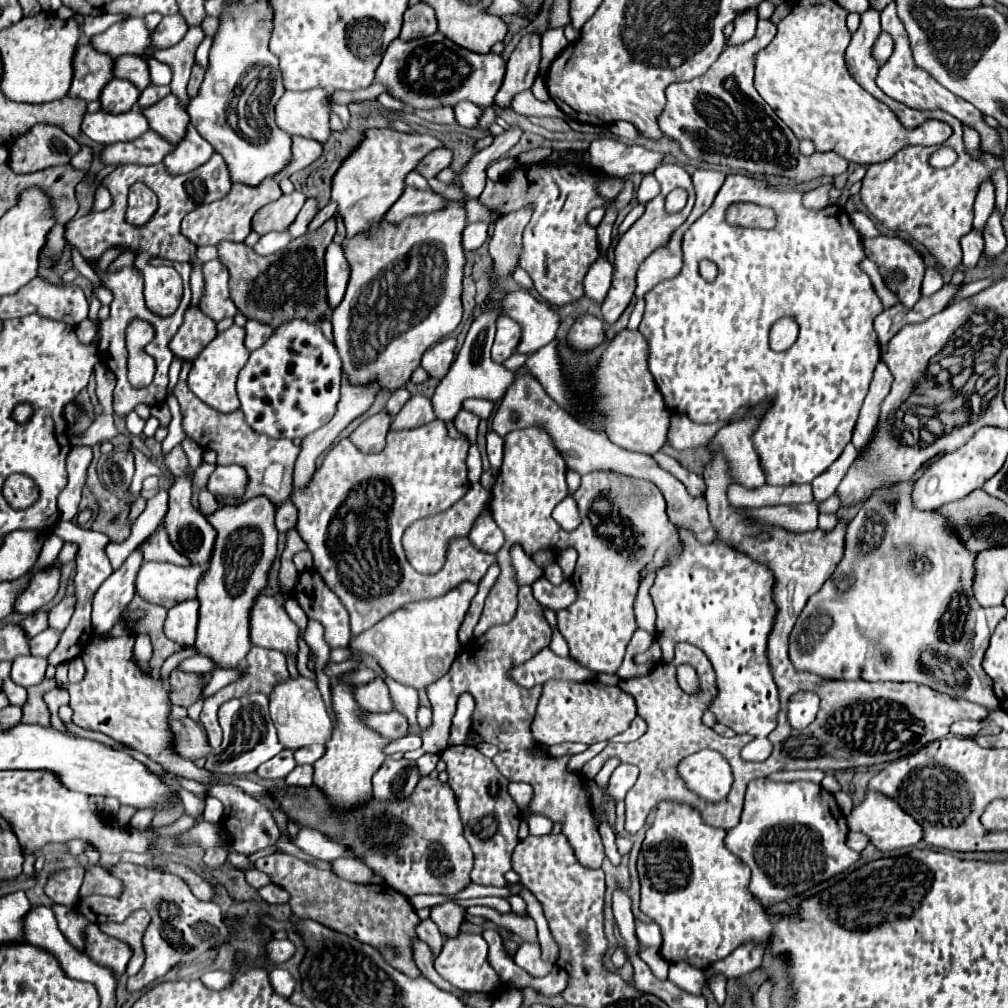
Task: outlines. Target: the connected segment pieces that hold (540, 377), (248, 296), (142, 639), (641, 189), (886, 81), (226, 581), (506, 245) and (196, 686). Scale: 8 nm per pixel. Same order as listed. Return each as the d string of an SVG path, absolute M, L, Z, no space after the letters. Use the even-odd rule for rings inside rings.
M621 330L613 340L607 340L597 366L589 376L589 390L579 390L573 384L573 378L565 374L563 362L557 352L557 340L539 348L525 362L527 372L543 384L543 390L569 414L579 418L583 424L593 430L605 432L607 438L633 452L655 454L667 442L669 428L669 408L663 404L661 392L655 388L653 376L647 368L649 344L639 330Z
M327 220L319 230L307 232L305 236L299 236L291 240L291 244L275 252L275 272L269 274L271 258L259 256L251 246L247 244L235 244L235 242L219 242L219 260L229 270L229 290L231 300L239 308L239 312L247 320L257 320L263 324L269 324L271 328L277 328L285 322L291 322L295 318L307 320L311 324L319 324L321 320L329 318L333 308L327 304L327 292L325 292L325 262L323 254L327 246L331 244L335 236L335 220Z
M137 634L134 645L134 658L140 666L147 665L151 656L153 648L150 637L146 634Z
M645 174L643 180L641 180L641 184L637 186L637 192L635 194L637 194L639 204L645 204L647 200L655 198L659 194L659 182L655 180L655 176L653 174Z
M889 2L885 6L885 10L881 12L881 28L887 28L887 32L891 32L893 40L895 40L895 52L891 54L891 60L887 60L887 64L883 64L879 68L879 74L875 78L877 86L893 100L901 102L901 104L907 104L909 108L915 108L915 110L945 110L949 112L951 116L955 116L957 120L961 120L963 124L975 128L981 136L981 150L985 154L991 154L999 160L1003 160L1003 144L1001 144L1001 138L997 134L995 128L987 126L987 122L983 120L983 114L979 110L975 110L967 100L955 96L953 92L949 92L947 88L943 88L941 84L935 82L935 78L931 74L927 74L923 68L919 68L911 56L911 48L909 48L909 38L907 38L907 32L905 32L905 26L903 22L899 20L897 16L897 8L895 8L895 2Z
M251 498L241 506L219 506L205 518L215 528L217 538L209 568L197 586L201 608L195 646L199 654L209 656L219 668L237 668L251 648L251 608L257 596L267 588L269 572L277 558L279 532L275 528L275 506L267 498Z
M519 208L497 220L495 234L489 240L489 254L495 264L495 276L511 276L519 262L521 232L531 220L531 208Z
M175 668L171 672L169 684L173 688L171 702L183 708L189 708L201 696L201 690L205 686L203 674L189 674L189 672L183 672L181 668Z

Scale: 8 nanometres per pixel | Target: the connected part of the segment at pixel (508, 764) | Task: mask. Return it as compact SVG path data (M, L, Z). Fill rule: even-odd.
M521 586L519 608L515 618L509 624L491 626L483 636L473 638L469 644L465 644L459 656L455 658L451 670L425 688L433 710L433 722L421 732L423 750L431 754L441 754L447 748L447 736L455 714L455 704L463 692L469 692L475 700L475 710L471 718L471 734L475 736L473 742L495 744L499 752L493 756L493 764L499 768L499 772L507 780L527 782L533 786L535 794L529 810L561 824L561 832L567 836L575 852L575 858L585 868L601 868L605 852L599 830L593 820L593 806L585 796L587 780L579 772L577 774L567 772L567 762L571 758L569 754L559 758L553 758L549 754L547 758L535 754L537 742L531 736L529 724L535 714L535 706L543 686L537 684L529 690L515 690L515 684L507 678L507 672L515 664L523 664L537 652L547 648L551 642L551 634L553 634L551 626L543 616L543 608L539 608L539 602L533 598L531 586Z

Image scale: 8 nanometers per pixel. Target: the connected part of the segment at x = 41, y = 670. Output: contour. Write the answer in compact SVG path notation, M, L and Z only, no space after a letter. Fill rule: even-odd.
M19 656L13 660L13 668L11 668L11 680L19 686L35 686L45 678L45 670L47 670L49 662L47 658L41 656Z

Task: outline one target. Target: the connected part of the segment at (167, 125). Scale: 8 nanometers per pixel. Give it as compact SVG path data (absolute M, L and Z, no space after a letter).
M169 94L159 100L159 104L145 108L143 114L147 116L151 130L159 132L165 140L171 140L173 144L179 144L183 140L189 124L189 114L187 106L181 104L175 94Z

